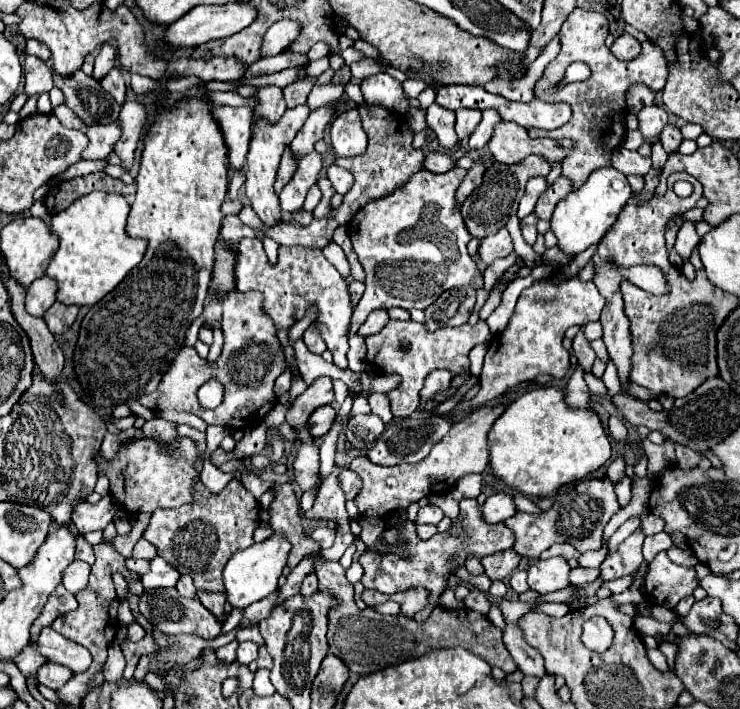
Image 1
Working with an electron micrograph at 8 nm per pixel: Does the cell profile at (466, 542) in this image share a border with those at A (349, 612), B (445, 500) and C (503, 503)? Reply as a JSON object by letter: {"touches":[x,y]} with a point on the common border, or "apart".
{"A":{"touches":[427,617]},"B":{"touches":[459,511]},"C":{"touches":[486,520]}}

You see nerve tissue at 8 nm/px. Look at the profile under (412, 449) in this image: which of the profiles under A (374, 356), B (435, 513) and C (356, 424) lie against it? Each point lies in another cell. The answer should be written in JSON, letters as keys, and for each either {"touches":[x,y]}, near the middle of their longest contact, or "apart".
{"A":{"touches":[406,417]},"B":"apart","C":{"touches":[377,438]}}

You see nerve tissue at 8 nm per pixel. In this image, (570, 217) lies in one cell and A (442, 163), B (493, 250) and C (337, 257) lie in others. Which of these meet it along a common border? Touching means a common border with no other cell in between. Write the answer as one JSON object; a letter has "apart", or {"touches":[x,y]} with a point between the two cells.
{"A":"apart","B":"apart","C":"apart"}

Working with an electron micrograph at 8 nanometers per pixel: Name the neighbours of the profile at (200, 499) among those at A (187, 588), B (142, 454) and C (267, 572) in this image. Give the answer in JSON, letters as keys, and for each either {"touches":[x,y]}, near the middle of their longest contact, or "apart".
{"A":{"touches":[191,578]},"B":{"touches":[182,504]},"C":{"touches":[227,561]}}

